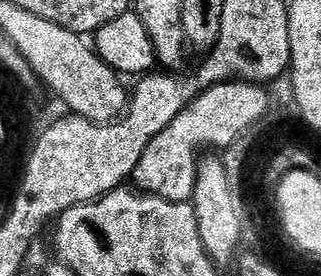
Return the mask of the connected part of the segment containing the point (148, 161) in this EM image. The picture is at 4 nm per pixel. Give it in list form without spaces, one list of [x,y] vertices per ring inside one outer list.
[[[229,81],[202,89],[198,97],[185,110],[179,112],[175,120],[147,145],[147,150],[132,174],[132,185],[142,194],[162,198],[167,202],[189,202],[197,183],[197,167],[203,157],[201,149],[205,149],[205,152],[226,150],[229,145],[235,144],[235,140],[239,140],[242,134],[254,129],[257,123],[265,118],[268,106],[269,90],[260,85]]]

